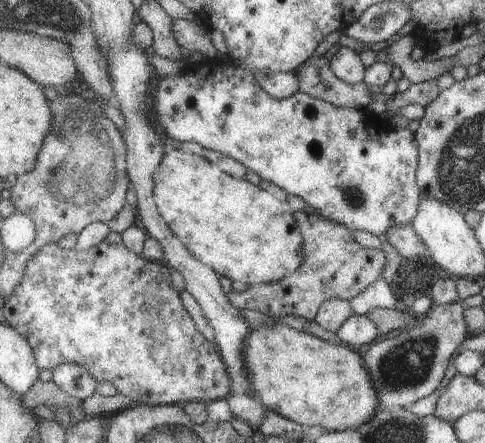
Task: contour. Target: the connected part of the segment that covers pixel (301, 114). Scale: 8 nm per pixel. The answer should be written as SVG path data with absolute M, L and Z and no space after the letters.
M205 59L197 64L187 64L187 66L179 73L170 75L168 77L159 76L157 83L154 81L154 87L151 92L151 107L154 107L155 117L160 124L166 139L177 140L177 142L195 142L205 150L215 150L223 156L230 156L233 160L239 162L247 170L255 172L260 179L272 182L287 194L294 194L301 198L304 204L313 208L322 217L327 220L345 226L347 230L362 230L363 232L373 233L375 236L385 232L393 226L401 226L401 224L410 224L413 216L417 214L417 204L419 204L420 190L416 183L416 168L417 168L417 143L414 137L414 132L409 128L395 128L388 125L385 120L379 116L374 115L372 112L366 110L359 110L337 107L323 102L318 98L313 98L305 93L293 93L291 96L283 99L273 98L265 92L249 70L235 66L231 62L224 61L223 59Z

